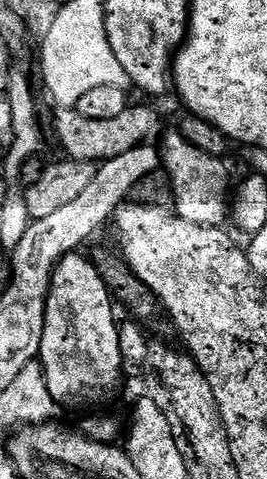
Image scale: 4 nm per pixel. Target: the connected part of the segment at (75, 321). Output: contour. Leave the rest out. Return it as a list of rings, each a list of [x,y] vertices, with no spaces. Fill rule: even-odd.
[[[81,253],[65,255],[53,271],[53,280],[49,286],[49,296],[45,306],[45,324],[43,325],[43,345],[39,362],[44,367],[47,389],[57,405],[65,407],[93,407],[97,399],[117,387],[121,379],[123,360],[119,349],[119,319],[113,316],[115,300],[109,293],[108,285],[99,277],[92,262]]]

